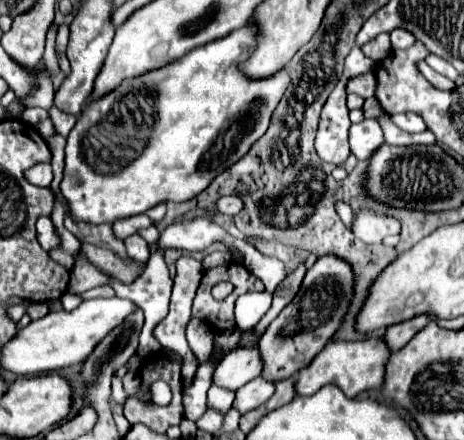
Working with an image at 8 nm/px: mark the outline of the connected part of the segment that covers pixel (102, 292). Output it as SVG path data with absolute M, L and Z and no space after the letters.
M97 286L97 288L89 290L89 292L79 294L79 298L81 298L81 300L89 300L89 298L109 298L109 296L113 296L113 294L115 294L113 288L109 288L109 286Z

